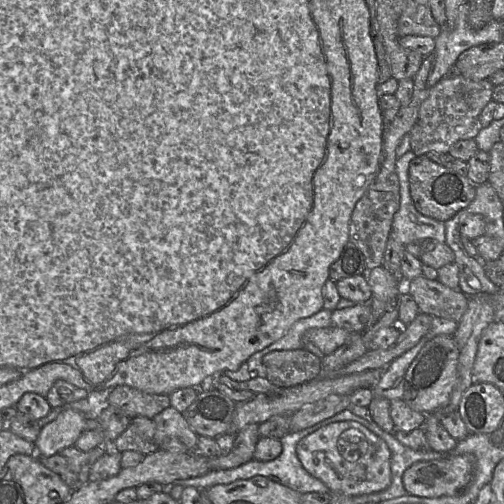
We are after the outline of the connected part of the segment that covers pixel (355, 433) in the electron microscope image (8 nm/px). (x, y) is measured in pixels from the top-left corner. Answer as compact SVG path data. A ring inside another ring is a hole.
M340 421L340 422L334 422L331 424L328 424L326 426L323 426L319 428L318 430L314 431L313 433L305 436L302 438L297 446L296 446L296 454L301 462L302 466L315 478L321 480L332 493L339 493L343 495L348 496L355 496L355 495L364 495L364 494L371 494L371 493L377 493L380 491L385 490L388 488L391 484L392 476L391 476L391 452L386 444L386 442L371 432L369 429L364 427L358 422L355 421Z

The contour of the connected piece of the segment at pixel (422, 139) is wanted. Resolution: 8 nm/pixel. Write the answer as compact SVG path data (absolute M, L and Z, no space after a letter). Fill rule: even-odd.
M463 75L439 80L420 105L415 124L409 131L411 151L416 156L430 151L449 154L450 148L459 140L475 139L482 129L479 115L492 100L494 85L488 80L471 80Z

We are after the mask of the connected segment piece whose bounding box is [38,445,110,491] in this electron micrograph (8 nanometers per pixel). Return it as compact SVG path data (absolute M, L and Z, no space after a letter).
M103 445L97 446L90 451L81 451L75 446L70 446L52 456L38 458L46 468L58 474L73 491L89 481L92 465L108 449L110 448Z

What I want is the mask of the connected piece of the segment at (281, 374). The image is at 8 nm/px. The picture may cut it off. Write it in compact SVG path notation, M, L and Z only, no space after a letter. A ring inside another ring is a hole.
M305 348L271 351L263 357L267 379L278 387L311 381L321 373L322 357Z

